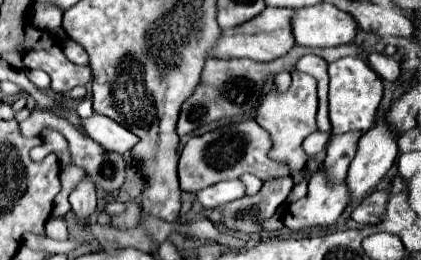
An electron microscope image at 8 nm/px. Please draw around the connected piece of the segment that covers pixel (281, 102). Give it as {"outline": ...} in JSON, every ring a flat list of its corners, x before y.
{"outline":[[301,71,291,72,291,87,285,93,277,93,275,89,271,89,267,93,267,97,261,101,259,109,257,109,257,123,261,127,265,127,265,131,271,135,273,139,273,149,271,149,271,157,275,161,287,163,291,167,291,171,301,171,307,163,307,153,303,151,301,143,307,135,311,135,313,131,317,131,317,123,315,123,315,115,317,115,317,89,313,83,313,77,309,77,307,73]]}

